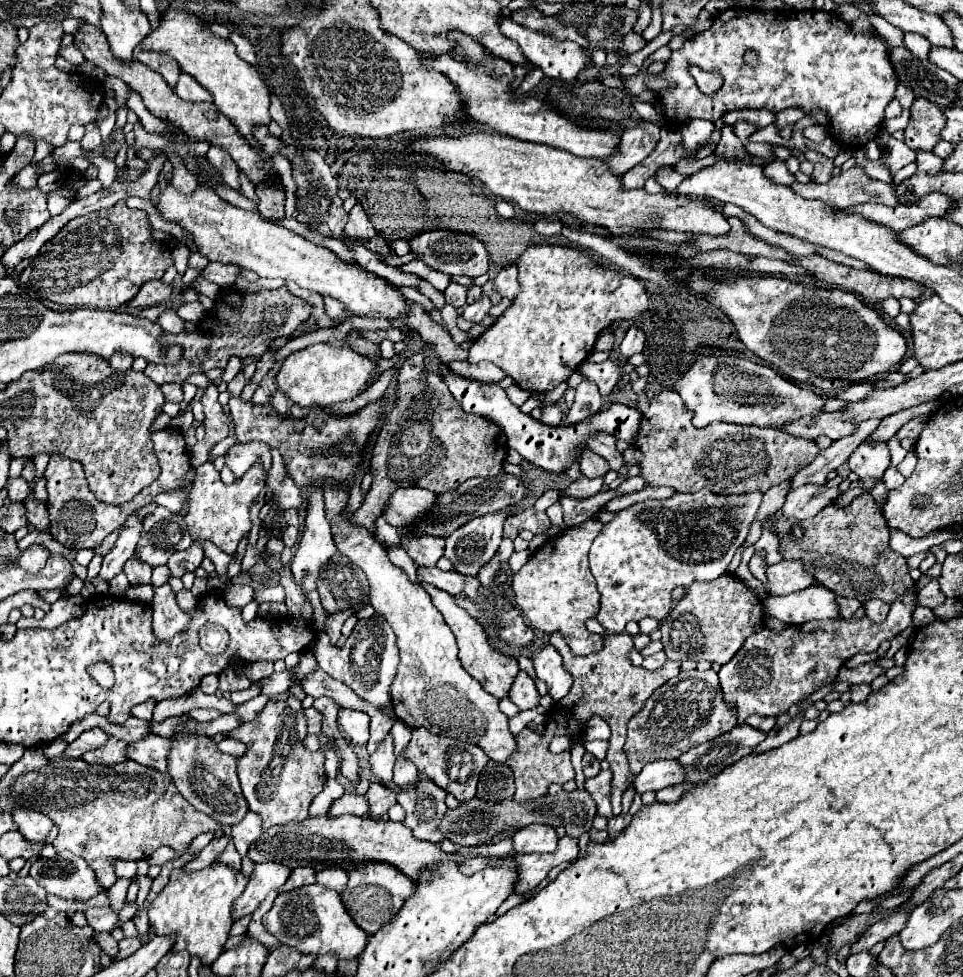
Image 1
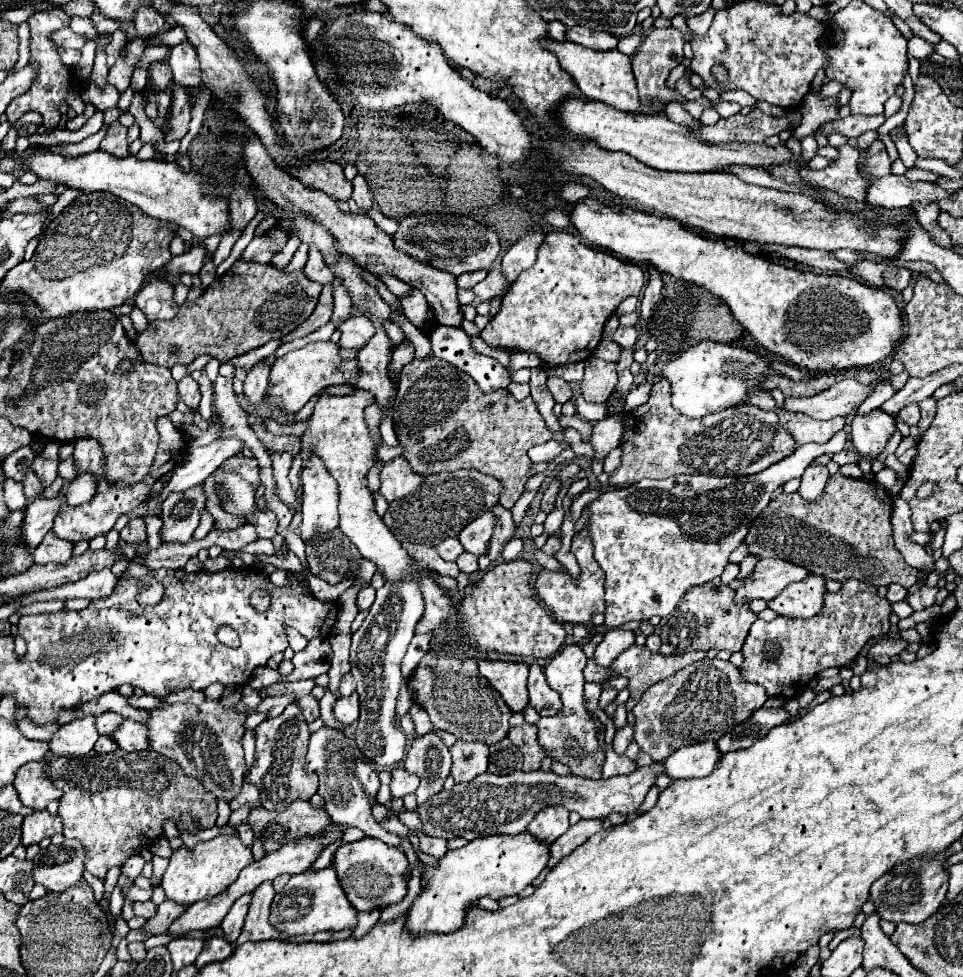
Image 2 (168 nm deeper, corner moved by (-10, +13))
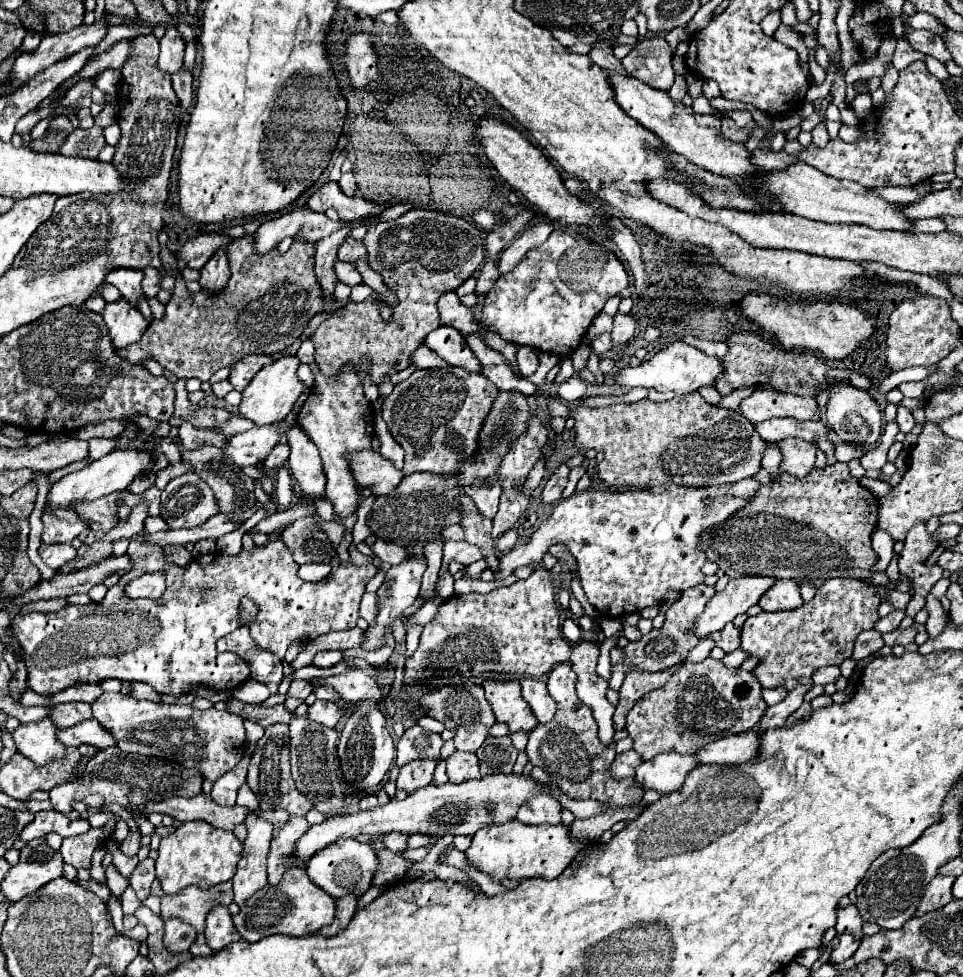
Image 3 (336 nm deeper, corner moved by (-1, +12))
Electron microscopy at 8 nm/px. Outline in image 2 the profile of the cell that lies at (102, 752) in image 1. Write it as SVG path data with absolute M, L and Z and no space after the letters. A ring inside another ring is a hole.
M100 736L98 742L96 742L96 746L94 746L96 754L108 754L108 752L112 752L112 750L116 750L116 748L118 748L118 746L116 746L116 742L112 742L110 736Z

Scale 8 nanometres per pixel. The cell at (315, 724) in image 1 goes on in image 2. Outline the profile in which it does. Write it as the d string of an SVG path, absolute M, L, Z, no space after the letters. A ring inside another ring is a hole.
M311 694L298 700L304 720L307 723L314 721L314 718L320 716L319 701Z

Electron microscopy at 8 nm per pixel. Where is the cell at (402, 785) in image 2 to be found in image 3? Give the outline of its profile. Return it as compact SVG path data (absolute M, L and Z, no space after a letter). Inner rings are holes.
M417 759L409 765L401 767L401 773L395 781L397 789L403 789L407 793L415 791L415 787L425 787L433 781L433 771L437 767L439 761L425 761L425 759Z

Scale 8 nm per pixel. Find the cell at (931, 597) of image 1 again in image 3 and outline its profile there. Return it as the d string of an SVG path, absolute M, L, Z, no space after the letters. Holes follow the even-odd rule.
M895 609L895 611L889 613L887 617L879 619L879 621L875 623L875 629L877 629L879 633L889 633L889 631L897 629L897 625L901 623L903 617L905 617L905 609Z

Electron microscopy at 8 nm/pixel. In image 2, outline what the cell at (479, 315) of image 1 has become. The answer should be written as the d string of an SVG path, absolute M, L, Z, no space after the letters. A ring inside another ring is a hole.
M526 234L520 238L502 258L502 270L510 282L518 278L518 274L530 268L536 262L536 252L544 242L544 234Z

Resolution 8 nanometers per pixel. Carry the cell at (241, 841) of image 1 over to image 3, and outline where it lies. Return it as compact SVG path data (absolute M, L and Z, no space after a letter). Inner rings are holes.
M245 753L243 759L241 759L241 763L237 767L233 767L227 775L223 775L223 777L217 779L217 783L213 785L213 791L211 791L211 799L217 805L233 805L235 803L237 791L245 783L247 767L249 767L249 755Z

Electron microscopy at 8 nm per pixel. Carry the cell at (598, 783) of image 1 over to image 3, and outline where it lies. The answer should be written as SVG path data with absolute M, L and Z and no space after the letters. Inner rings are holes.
M629 749L629 751L625 751L625 753L621 753L621 755L615 757L615 761L609 767L609 773L611 773L613 779L633 777L635 775L635 767L639 763L641 763L641 757L633 749Z

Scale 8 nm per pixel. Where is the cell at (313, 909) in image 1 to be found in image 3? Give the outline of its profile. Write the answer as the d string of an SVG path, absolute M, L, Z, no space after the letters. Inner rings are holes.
M291 867L283 873L283 879L279 885L267 885L263 891L257 891L249 901L247 907L233 911L235 927L239 929L239 935L247 941L259 941L263 937L281 933L291 937L303 937L309 935L325 925L329 925L335 919L335 899L327 895L321 887L317 887L305 869Z

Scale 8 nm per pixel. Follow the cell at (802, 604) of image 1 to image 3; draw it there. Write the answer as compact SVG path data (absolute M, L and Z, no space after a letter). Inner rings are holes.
M795 579L777 581L765 595L759 599L763 611L791 611L803 605L799 583Z

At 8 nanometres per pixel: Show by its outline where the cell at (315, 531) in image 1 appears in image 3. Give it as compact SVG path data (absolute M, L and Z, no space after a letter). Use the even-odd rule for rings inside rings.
M295 425L287 435L291 455L289 455L289 471L291 477L299 483L303 495L323 497L325 493L325 473L321 465L321 457L317 447L307 439L307 435Z

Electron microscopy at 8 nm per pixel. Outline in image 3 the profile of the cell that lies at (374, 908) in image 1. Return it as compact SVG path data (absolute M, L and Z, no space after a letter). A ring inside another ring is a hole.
M339 839L335 845L317 851L309 859L307 873L311 881L315 881L323 891L327 891L335 899L341 899L345 895L363 897L371 887L373 875L379 871L379 865L379 857L373 853L373 847L369 843L359 843L357 839Z

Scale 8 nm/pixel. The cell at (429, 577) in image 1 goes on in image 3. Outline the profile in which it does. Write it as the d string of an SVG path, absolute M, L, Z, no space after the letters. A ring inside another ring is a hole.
M377 539L377 543L375 543L371 549L373 549L373 553L375 553L381 561L385 561L385 563L389 563L389 565L399 565L399 563L403 563L403 561L409 557L409 553L407 553L403 547L395 545L395 543L387 543L387 541L383 541L383 539Z

